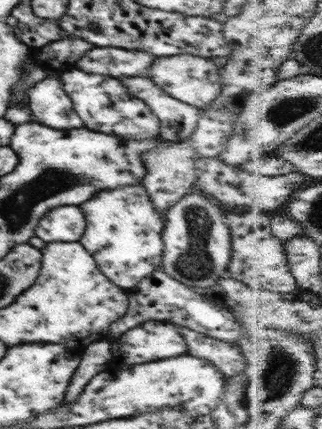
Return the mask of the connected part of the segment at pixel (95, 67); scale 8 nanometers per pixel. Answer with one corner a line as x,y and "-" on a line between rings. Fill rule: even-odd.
95,47
77,61
77,69
95,75
131,77
131,75
145,75
151,63
153,57
149,53
123,51
115,47

